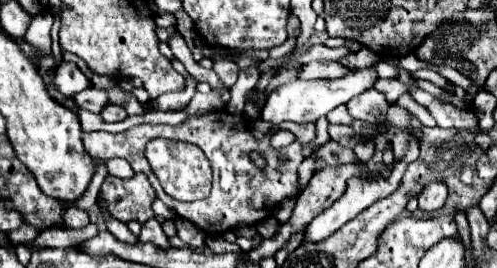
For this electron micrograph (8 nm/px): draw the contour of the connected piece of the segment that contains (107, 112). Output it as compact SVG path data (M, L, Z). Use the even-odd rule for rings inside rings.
M107 105L103 111L101 111L101 117L105 123L117 123L117 121L123 121L127 117L125 109L121 109L121 105Z

